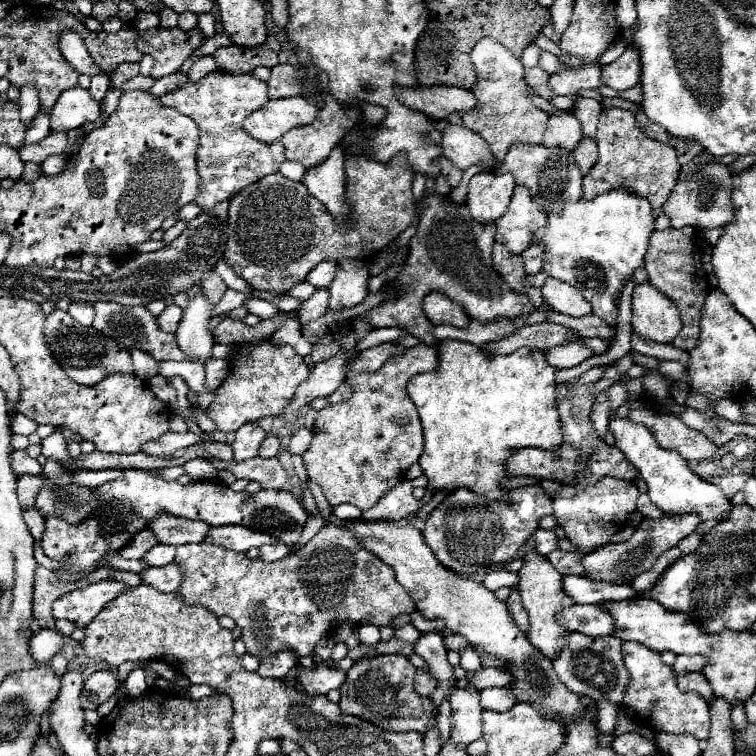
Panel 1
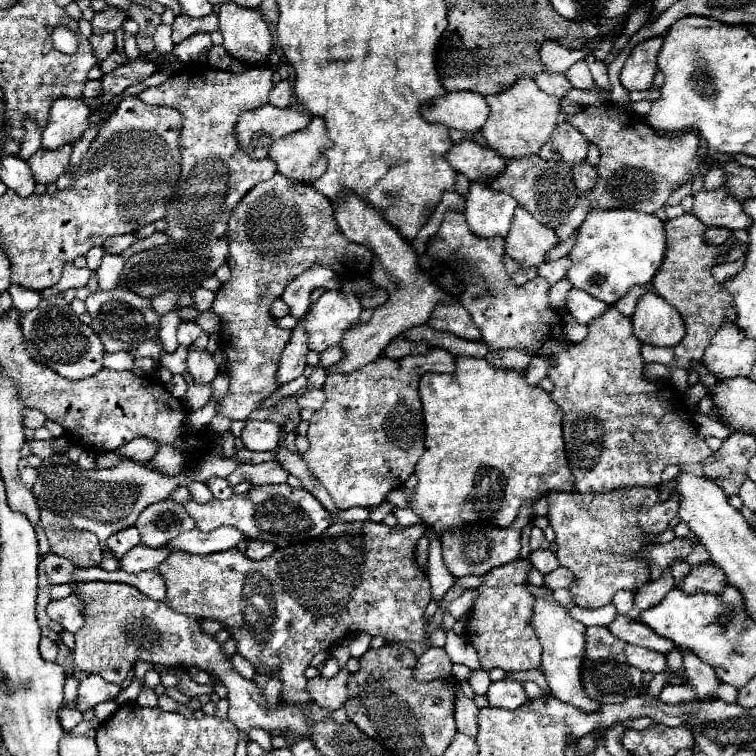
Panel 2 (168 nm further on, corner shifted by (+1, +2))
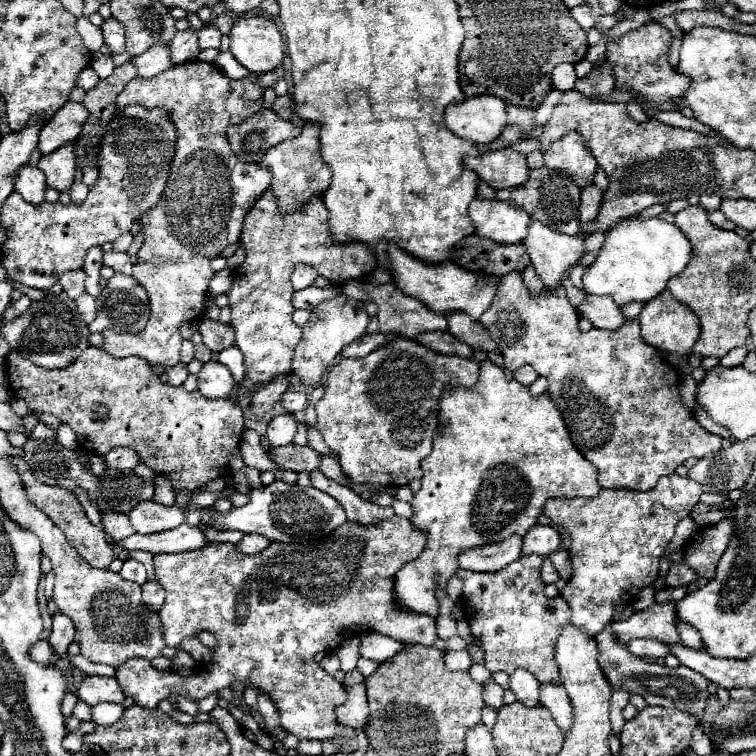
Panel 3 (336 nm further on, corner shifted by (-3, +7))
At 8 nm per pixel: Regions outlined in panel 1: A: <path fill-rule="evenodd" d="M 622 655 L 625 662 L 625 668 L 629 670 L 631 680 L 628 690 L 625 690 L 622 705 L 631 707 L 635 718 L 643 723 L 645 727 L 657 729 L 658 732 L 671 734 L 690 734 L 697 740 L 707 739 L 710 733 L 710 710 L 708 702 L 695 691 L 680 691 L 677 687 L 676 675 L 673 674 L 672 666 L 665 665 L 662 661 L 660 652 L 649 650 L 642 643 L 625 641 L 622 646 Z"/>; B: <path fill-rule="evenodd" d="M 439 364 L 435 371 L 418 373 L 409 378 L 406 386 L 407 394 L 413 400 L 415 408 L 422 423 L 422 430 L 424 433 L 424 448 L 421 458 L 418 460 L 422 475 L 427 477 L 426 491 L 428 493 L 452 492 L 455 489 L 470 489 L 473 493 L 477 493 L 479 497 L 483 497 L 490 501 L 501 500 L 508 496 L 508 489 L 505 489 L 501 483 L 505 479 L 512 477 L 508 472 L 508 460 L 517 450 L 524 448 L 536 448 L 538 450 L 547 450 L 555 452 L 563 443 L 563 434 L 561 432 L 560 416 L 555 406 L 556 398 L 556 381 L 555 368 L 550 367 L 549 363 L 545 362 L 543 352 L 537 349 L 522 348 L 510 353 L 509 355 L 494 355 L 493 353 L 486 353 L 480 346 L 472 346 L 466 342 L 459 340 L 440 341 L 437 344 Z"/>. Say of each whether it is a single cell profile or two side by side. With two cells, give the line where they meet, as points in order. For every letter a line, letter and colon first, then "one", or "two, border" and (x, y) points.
A: one
B: one

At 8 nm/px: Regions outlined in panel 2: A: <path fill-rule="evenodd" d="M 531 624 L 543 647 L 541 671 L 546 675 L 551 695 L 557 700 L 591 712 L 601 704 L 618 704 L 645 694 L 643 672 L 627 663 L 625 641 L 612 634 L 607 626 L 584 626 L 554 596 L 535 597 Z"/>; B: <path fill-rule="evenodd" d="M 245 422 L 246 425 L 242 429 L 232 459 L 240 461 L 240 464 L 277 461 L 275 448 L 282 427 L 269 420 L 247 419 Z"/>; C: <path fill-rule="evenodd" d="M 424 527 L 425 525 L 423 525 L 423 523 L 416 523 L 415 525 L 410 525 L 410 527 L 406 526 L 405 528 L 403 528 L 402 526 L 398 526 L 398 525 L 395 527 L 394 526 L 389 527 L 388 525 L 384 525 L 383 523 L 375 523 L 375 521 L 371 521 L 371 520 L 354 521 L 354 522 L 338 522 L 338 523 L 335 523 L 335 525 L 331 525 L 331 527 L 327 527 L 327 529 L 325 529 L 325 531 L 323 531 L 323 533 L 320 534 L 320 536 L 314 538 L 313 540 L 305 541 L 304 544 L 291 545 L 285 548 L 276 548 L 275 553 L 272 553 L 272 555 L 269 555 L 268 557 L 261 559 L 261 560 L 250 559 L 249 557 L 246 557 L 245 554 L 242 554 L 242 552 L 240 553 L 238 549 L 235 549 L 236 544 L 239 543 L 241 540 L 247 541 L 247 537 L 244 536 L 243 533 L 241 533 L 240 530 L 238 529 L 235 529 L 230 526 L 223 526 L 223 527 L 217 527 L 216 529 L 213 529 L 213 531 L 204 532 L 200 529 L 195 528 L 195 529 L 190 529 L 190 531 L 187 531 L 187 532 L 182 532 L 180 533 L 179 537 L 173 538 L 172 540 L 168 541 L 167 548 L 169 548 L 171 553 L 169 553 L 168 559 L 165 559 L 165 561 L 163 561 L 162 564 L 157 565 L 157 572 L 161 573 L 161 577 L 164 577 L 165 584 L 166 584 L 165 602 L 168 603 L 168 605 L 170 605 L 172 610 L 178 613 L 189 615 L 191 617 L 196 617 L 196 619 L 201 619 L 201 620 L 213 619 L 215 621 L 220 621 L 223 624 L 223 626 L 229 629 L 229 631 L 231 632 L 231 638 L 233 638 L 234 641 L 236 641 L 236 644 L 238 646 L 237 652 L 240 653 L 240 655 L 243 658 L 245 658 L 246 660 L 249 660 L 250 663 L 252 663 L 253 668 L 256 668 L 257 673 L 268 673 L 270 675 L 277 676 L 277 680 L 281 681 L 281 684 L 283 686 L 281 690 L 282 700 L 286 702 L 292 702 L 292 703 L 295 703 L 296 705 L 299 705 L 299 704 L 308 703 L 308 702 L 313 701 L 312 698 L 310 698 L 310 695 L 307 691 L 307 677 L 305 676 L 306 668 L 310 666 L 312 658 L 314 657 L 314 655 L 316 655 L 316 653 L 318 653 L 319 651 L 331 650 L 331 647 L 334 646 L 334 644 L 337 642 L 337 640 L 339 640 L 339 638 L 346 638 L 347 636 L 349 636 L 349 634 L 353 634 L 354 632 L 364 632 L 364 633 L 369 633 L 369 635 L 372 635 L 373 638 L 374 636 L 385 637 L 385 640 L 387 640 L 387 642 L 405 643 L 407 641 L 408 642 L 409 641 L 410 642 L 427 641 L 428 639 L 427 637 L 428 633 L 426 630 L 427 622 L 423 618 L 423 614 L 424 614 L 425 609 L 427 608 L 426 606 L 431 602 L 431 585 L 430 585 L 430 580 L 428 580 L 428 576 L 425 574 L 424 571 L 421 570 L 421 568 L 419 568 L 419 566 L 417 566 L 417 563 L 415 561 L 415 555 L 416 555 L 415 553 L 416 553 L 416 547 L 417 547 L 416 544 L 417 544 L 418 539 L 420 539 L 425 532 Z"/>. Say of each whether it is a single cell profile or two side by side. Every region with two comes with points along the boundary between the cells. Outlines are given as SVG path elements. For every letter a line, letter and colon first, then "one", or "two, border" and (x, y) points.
A: two, border (586, 627), (584, 632), (584, 651), (580, 664), (580, 681), (585, 692), (600, 704)
B: two, border (239, 444), (249, 450), (274, 450)
C: two, border (234, 549), (227, 548), (207, 554), (196, 554), (175, 549), (171, 551)

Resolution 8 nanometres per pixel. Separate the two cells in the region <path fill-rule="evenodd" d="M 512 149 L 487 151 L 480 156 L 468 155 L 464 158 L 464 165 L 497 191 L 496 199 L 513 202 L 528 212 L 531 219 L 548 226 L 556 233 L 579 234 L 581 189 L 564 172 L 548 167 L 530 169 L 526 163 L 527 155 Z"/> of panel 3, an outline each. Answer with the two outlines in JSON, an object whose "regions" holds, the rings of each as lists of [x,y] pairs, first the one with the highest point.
{"regions":[[[[513,148],[487,151],[480,156],[465,156],[464,165],[495,191],[516,188],[528,182],[530,168],[526,154]]],[[[548,167],[530,169],[526,184],[516,188],[498,190],[496,199],[513,202],[528,212],[531,219],[548,226],[556,233],[561,232],[568,235],[580,233],[581,189],[564,172],[551,170]]]]}

